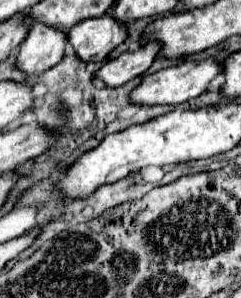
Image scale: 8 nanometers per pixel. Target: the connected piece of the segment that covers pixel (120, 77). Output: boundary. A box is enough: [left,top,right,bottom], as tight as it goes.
[96,41,162,87]

